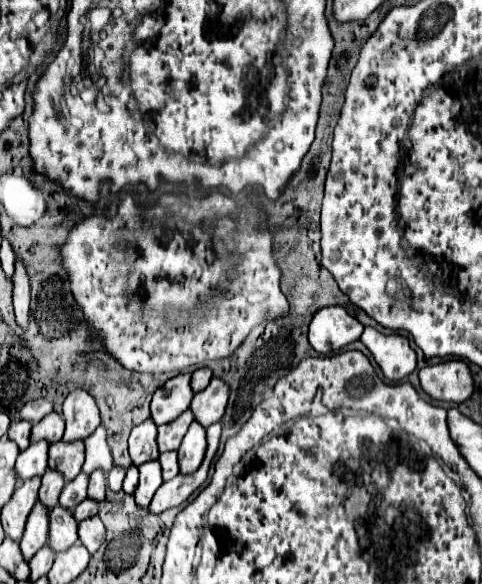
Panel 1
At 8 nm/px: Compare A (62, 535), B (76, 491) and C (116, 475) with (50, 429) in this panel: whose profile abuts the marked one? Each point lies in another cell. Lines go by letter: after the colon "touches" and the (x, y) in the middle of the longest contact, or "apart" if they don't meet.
A: apart
B: apart
C: apart

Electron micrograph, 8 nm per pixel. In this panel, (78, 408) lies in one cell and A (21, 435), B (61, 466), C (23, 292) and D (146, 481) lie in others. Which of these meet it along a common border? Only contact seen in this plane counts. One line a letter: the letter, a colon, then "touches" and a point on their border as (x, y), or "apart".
A: apart
B: touches (72, 440)
C: apart
D: apart

